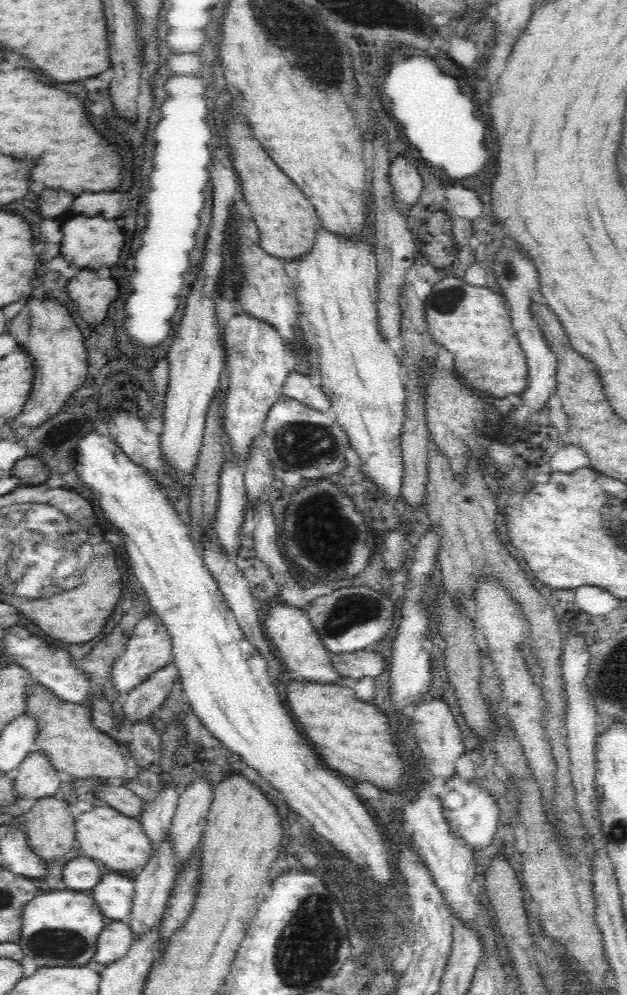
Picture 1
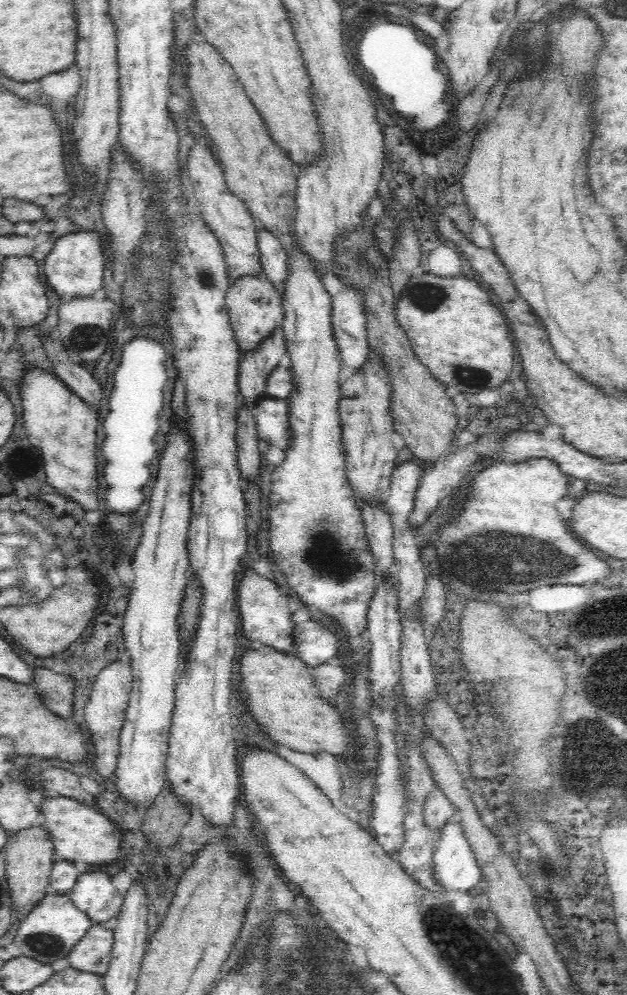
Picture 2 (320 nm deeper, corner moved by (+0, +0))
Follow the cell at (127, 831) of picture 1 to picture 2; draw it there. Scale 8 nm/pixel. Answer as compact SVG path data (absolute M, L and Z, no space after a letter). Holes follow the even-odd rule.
M44 797L39 806L39 814L44 816L42 827L49 832L50 841L53 843L54 855L53 861L70 861L82 860L86 864L106 864L114 859L120 859L122 856L123 837L121 832L115 828L107 815L102 815L95 808L86 808L79 801L66 797Z

